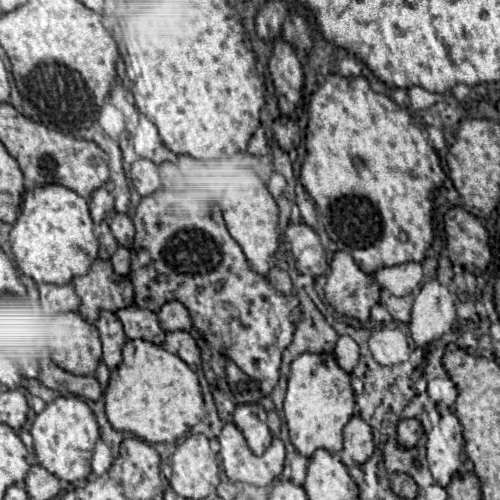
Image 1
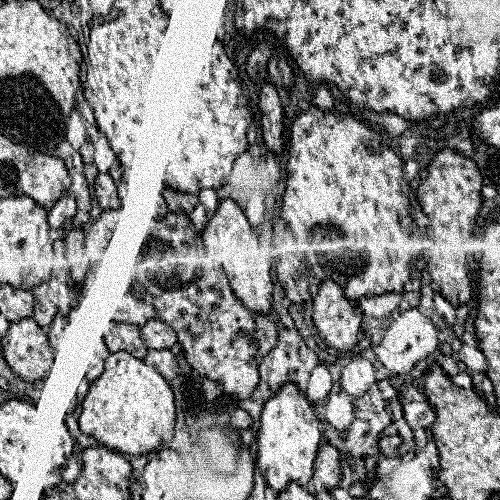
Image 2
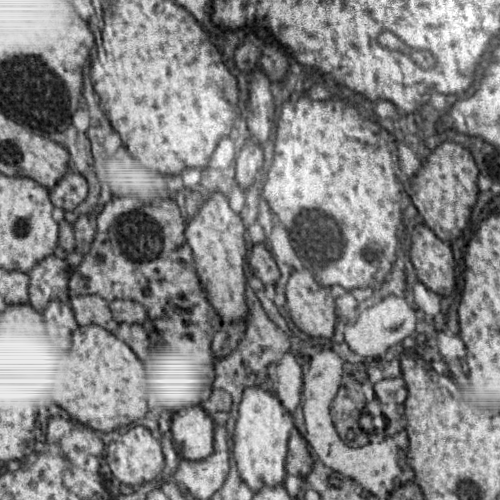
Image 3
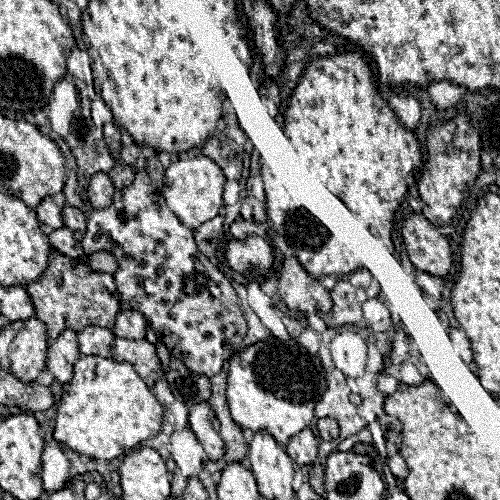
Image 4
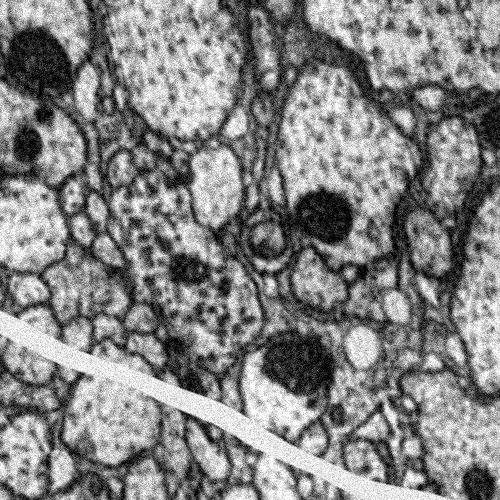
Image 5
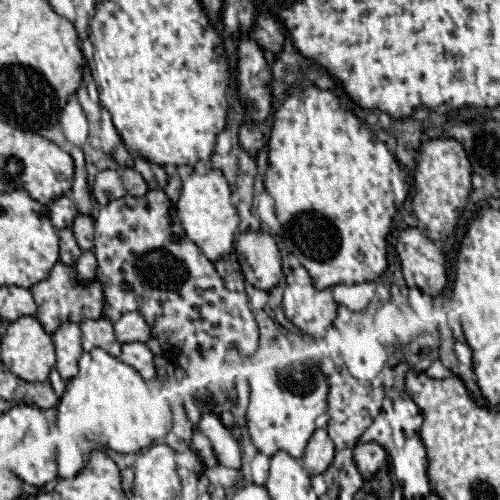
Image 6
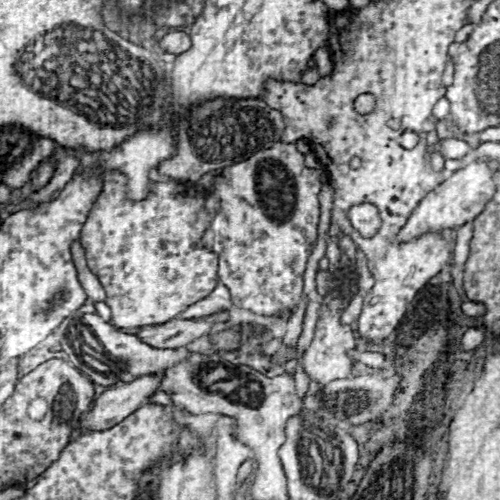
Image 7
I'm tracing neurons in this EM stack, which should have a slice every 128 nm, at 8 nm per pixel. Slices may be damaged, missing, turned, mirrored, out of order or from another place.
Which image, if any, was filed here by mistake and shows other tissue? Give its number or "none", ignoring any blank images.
7

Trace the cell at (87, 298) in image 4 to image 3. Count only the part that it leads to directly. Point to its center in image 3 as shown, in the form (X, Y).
(48, 281)

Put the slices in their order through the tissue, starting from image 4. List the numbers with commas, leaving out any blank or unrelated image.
4, 5, 6, 1, 2, 3

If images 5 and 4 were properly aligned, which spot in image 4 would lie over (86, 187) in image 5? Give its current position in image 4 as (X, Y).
(64, 209)

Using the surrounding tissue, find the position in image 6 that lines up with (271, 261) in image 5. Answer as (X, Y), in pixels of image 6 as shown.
(260, 272)

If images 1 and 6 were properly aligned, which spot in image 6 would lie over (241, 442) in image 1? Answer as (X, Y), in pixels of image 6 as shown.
(206, 454)

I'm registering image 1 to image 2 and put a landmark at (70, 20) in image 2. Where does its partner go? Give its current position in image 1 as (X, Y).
(104, 13)

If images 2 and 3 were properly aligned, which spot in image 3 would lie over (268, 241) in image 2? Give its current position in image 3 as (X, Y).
(249, 214)

